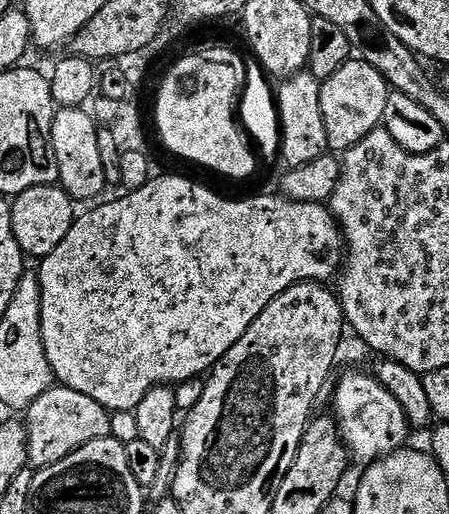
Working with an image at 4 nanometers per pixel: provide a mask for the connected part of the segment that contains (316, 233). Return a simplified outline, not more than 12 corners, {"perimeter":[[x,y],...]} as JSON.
{"perimeter":[[151,176],[38,263],[45,355],[130,412],[328,283],[324,203]]}

